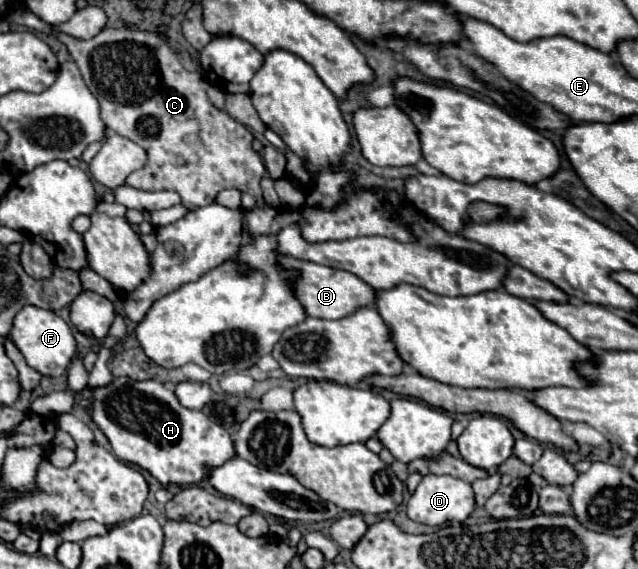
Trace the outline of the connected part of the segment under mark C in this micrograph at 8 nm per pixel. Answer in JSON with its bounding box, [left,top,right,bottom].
[53,29,265,209]

